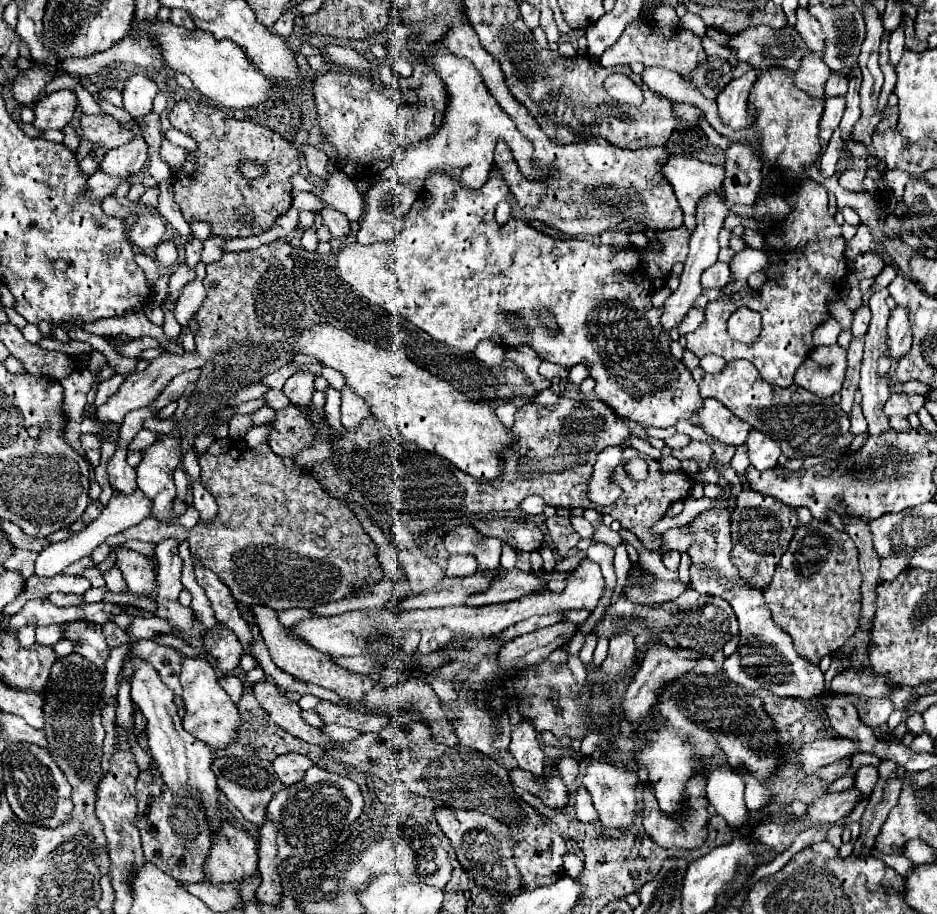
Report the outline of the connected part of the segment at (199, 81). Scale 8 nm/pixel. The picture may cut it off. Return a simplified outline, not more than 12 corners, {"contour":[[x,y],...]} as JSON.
{"contour":[[171,21],[143,23],[173,71],[217,105],[273,99],[237,43]]}

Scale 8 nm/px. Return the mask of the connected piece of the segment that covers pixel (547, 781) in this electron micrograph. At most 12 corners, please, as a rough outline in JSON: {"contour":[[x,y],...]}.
{"contour":[[555,763],[551,775],[535,777],[511,769],[509,781],[541,797],[549,807],[563,807],[567,787]]}

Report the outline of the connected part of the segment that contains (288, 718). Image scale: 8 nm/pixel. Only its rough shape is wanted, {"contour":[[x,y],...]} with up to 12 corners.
{"contour":[[255,683],[253,695],[281,729],[331,749],[321,729],[301,719],[299,705],[275,683]]}

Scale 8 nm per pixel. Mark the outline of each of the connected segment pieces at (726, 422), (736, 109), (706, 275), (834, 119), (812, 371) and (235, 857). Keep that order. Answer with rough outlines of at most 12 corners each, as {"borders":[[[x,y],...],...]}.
{"borders":[[[717,399],[691,421],[721,443],[741,445],[749,425]],[[749,71],[717,95],[725,127],[749,127],[747,95],[757,71]],[[717,261],[701,275],[701,287],[721,289],[729,281],[729,265]],[[827,97],[821,129],[837,129],[845,97]],[[815,347],[795,385],[823,397],[841,391],[845,349]],[[235,825],[211,839],[203,869],[211,883],[257,871],[257,843]]]}

